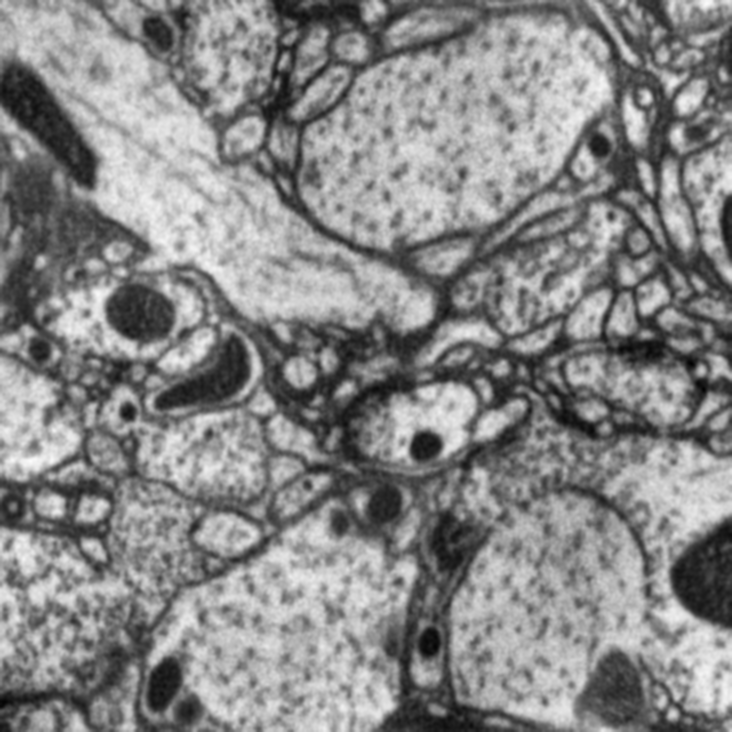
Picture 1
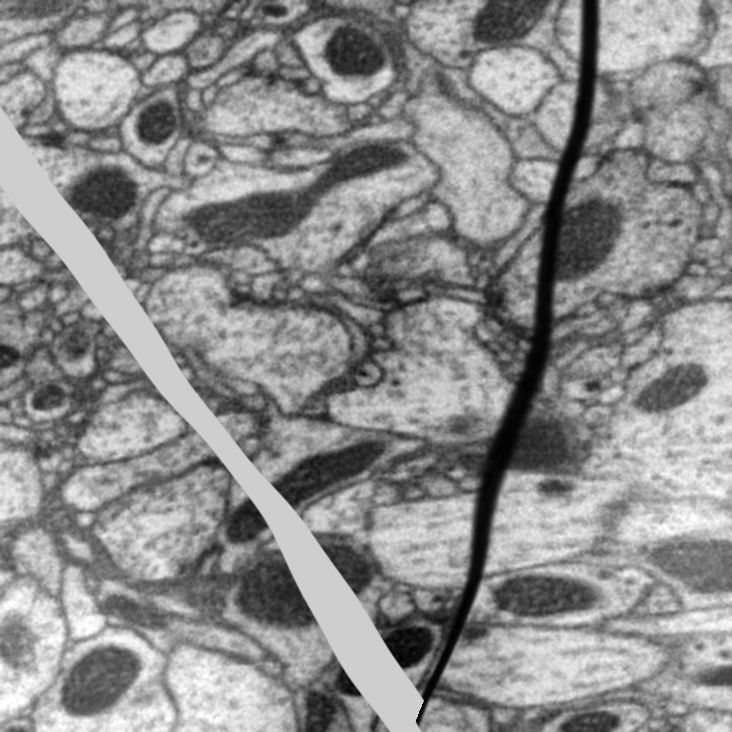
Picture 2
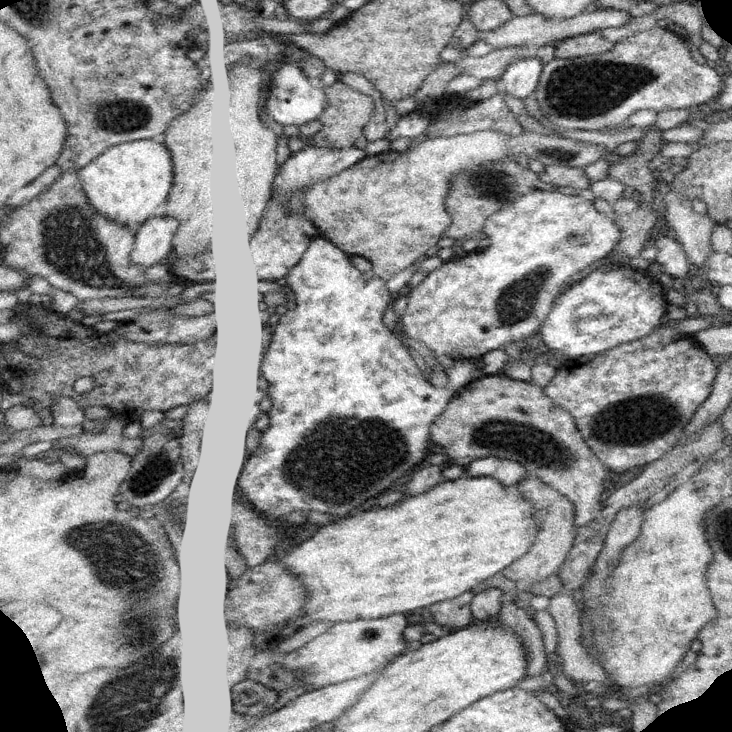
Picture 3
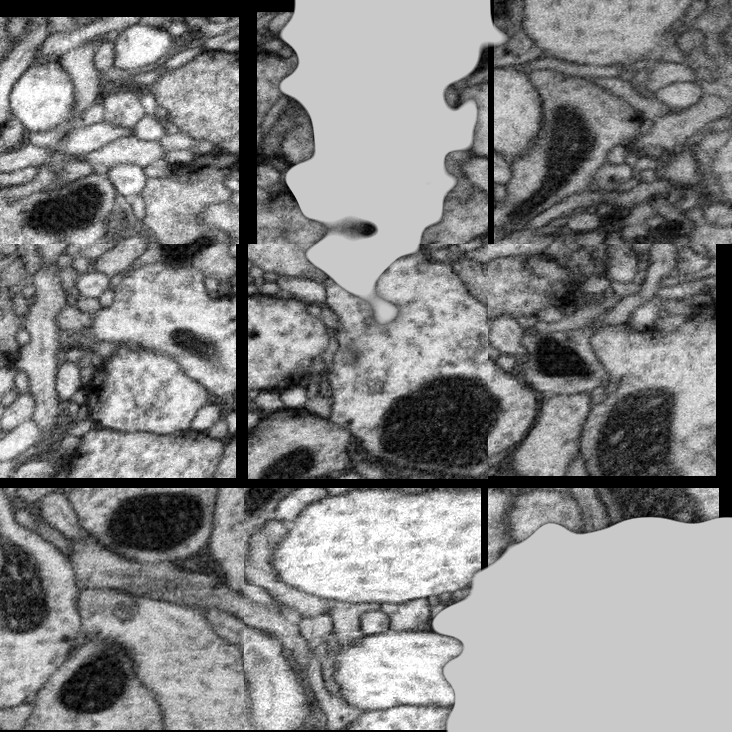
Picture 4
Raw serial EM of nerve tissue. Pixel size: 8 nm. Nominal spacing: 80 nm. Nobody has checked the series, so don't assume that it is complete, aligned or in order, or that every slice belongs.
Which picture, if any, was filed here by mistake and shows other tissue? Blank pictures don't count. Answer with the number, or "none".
1

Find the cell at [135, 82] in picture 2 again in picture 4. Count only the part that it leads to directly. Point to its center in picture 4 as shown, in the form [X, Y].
[40, 98]

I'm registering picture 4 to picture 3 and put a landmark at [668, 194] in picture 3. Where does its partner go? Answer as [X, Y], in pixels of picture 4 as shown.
[46, 313]

